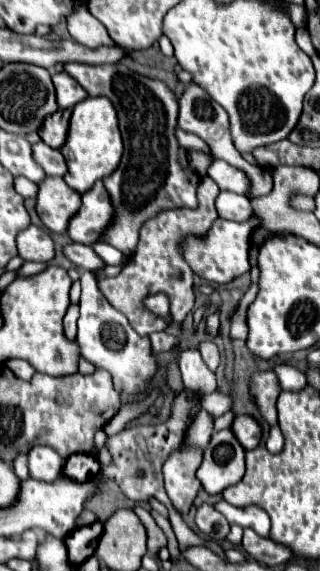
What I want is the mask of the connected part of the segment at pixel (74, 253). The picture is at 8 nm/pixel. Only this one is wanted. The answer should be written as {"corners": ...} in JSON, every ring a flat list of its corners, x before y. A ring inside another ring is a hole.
{"corners":[[72,243,72,245,66,245,64,247,64,253,66,257,76,263,78,267,82,269,88,269,88,271,94,271,94,273,100,273,106,263,94,253,94,249,90,245,80,245,80,243]]}

